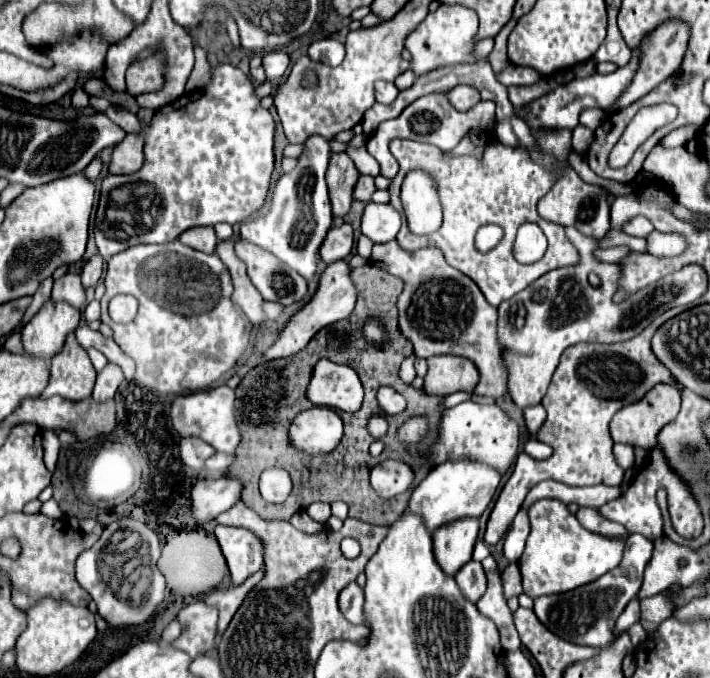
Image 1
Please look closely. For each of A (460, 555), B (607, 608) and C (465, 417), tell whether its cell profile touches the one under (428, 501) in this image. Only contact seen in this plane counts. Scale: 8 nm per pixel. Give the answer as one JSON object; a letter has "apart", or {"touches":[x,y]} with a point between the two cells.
{"A":{"touches":[454,520]},"B":"apart","C":{"touches":[471,458]}}

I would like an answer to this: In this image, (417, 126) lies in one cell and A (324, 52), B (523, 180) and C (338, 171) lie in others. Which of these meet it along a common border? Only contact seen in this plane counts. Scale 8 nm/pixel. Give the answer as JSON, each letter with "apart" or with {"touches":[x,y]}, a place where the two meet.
{"A":"apart","B":{"touches":[411,140]},"C":"apart"}

